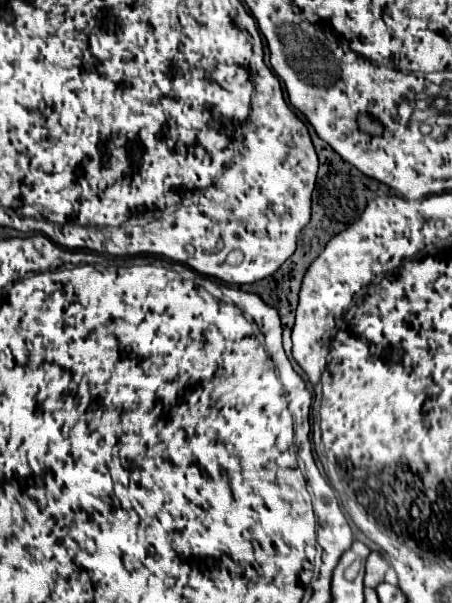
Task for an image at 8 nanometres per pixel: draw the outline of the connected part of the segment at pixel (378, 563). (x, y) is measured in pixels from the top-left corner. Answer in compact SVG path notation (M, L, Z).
M373 551L369 557L367 557L367 565L365 565L365 587L377 587L379 583L383 583L383 577L385 577L385 571L389 569L389 563L385 561L385 557L377 551Z

